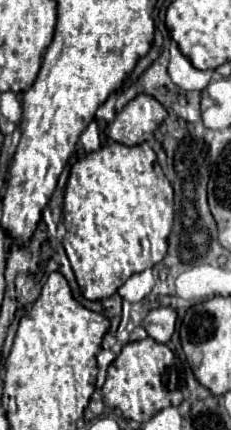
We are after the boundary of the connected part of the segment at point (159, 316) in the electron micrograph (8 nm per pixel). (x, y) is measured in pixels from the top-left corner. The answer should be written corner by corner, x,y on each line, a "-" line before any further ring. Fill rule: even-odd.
157,307
149,311
149,315
143,321
143,327
149,333
149,337
153,337
157,343
167,343
175,333
175,319
177,313
173,307

